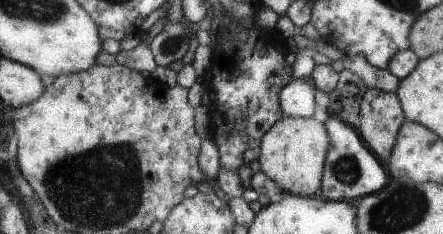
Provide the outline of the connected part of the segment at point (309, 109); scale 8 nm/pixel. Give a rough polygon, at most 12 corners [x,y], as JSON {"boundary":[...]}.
{"boundary":[[310,77],[281,91],[284,117],[311,118],[317,87]]}

